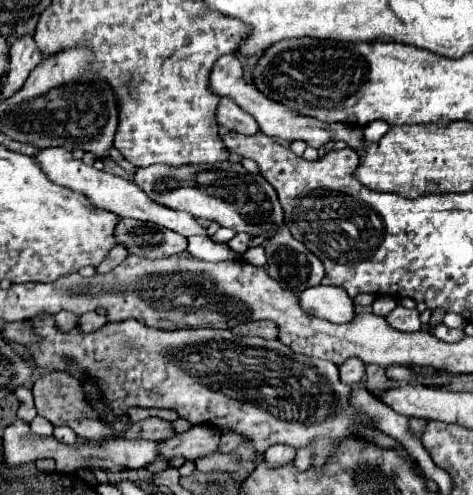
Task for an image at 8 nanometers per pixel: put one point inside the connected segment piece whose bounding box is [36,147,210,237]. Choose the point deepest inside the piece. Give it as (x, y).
(107, 191)

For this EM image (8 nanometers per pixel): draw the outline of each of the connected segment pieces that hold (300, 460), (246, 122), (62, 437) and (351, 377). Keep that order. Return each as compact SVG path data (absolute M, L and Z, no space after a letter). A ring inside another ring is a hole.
M302 449L302 451L298 451L296 457L294 457L294 467L296 467L298 471L306 471L306 467L310 467L310 459L312 459L310 449Z
M222 97L218 103L218 111L216 111L216 119L220 125L228 127L230 131L236 133L244 133L244 135L254 135L258 133L258 123L254 121L254 117L250 117L250 113L242 111L232 99Z
M66 426L55 427L53 435L56 437L56 439L58 439L58 441L68 445L76 445L79 440L74 431Z
M352 357L352 359L348 359L348 361L344 361L344 363L340 365L340 379L342 379L344 383L352 385L352 383L364 381L364 371L366 371L366 365L364 365L360 359Z

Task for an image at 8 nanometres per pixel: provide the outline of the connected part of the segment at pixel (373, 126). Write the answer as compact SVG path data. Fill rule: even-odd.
M372 121L370 125L364 127L364 137L366 137L368 143L380 141L380 139L386 135L388 129L390 129L390 125L388 125L386 121Z

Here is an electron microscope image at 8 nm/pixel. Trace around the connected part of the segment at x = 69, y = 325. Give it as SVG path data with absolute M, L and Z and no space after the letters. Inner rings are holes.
M60 311L60 313L54 315L54 319L56 319L56 325L60 329L64 329L64 331L70 331L70 329L74 329L78 325L78 315L74 315L70 311Z

